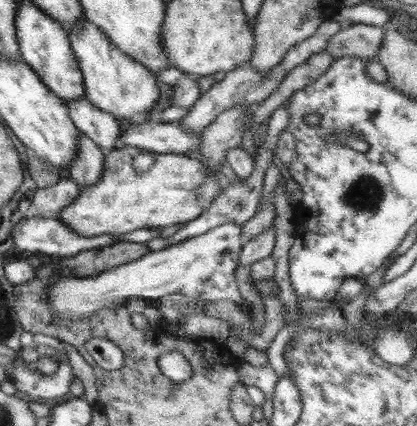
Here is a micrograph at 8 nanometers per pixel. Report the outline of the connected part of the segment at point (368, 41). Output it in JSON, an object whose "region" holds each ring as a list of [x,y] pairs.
{"region":[[[353,23],[330,38],[327,51],[334,59],[357,57],[375,59],[384,41],[383,27]]]}

